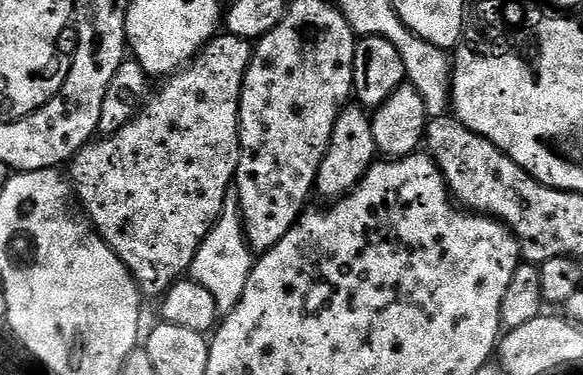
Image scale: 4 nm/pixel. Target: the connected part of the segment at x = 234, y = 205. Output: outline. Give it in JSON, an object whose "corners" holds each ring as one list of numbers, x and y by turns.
{"corners":[[229,193,225,197,225,205,219,219,193,257,189,275,195,282,209,289,210,296,217,303,218,311,226,313,232,311,241,301,241,293,245,293,245,281,249,281,252,266,253,252,247,245,246,235,243,234,243,216,239,214,239,197]]}

